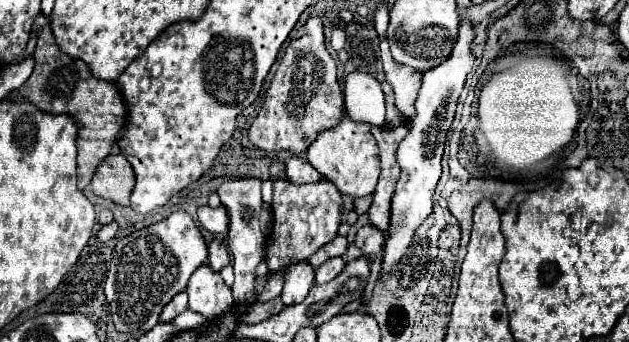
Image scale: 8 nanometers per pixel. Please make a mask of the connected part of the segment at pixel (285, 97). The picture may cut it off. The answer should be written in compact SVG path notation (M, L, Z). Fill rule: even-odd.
M311 17L295 31L293 39L289 41L289 45L285 49L285 55L283 55L283 59L277 67L277 73L273 75L271 87L267 89L263 107L261 107L257 119L251 123L251 127L247 131L247 137L257 149L263 149L267 153L291 151L291 153L299 155L299 153L307 151L309 143L317 137L317 131L329 129L341 119L341 111L343 111L343 95L341 95L341 87L339 87L339 81L337 81L337 65L335 65L333 57L329 55L329 51L325 49L321 19Z

